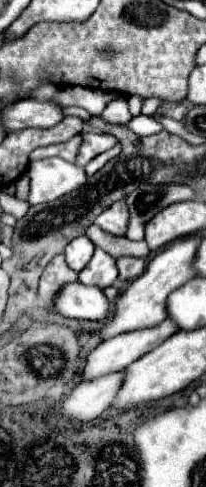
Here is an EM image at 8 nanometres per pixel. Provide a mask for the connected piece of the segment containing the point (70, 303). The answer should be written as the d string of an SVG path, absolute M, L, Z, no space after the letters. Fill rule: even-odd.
M69 282L57 292L55 312L79 320L105 320L109 316L109 300L99 288L89 288L81 282Z

